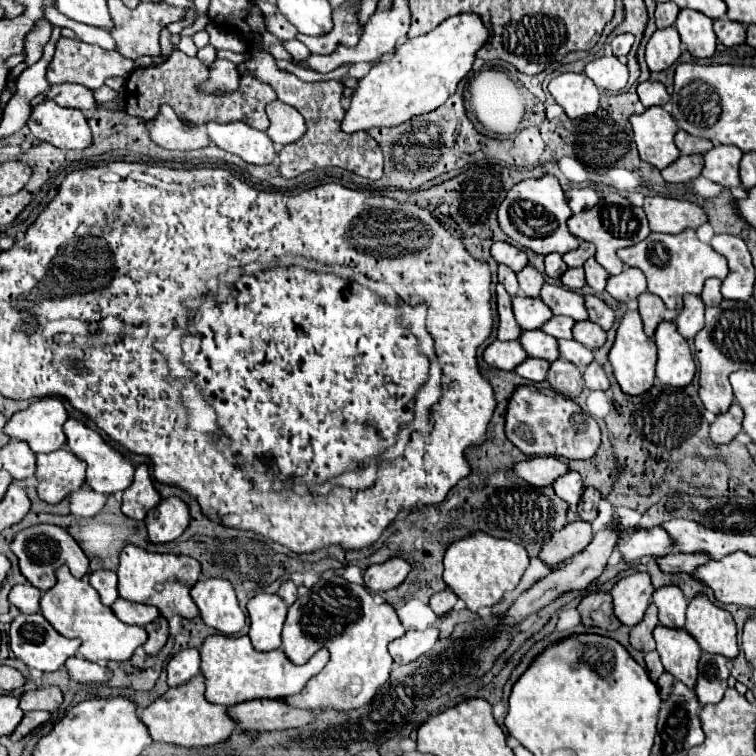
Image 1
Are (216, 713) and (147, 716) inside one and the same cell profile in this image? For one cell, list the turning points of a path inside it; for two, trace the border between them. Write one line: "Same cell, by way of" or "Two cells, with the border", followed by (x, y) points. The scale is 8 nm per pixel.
Same cell, by way of (181, 722)

